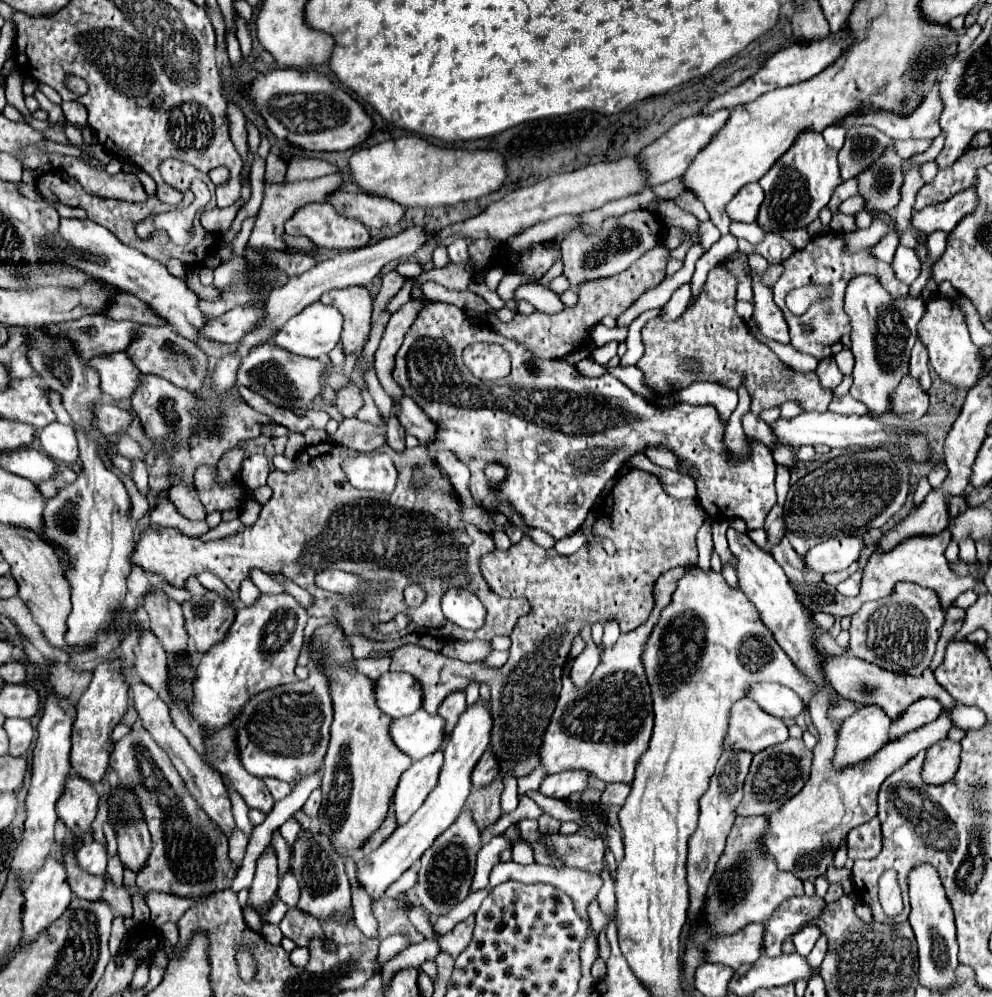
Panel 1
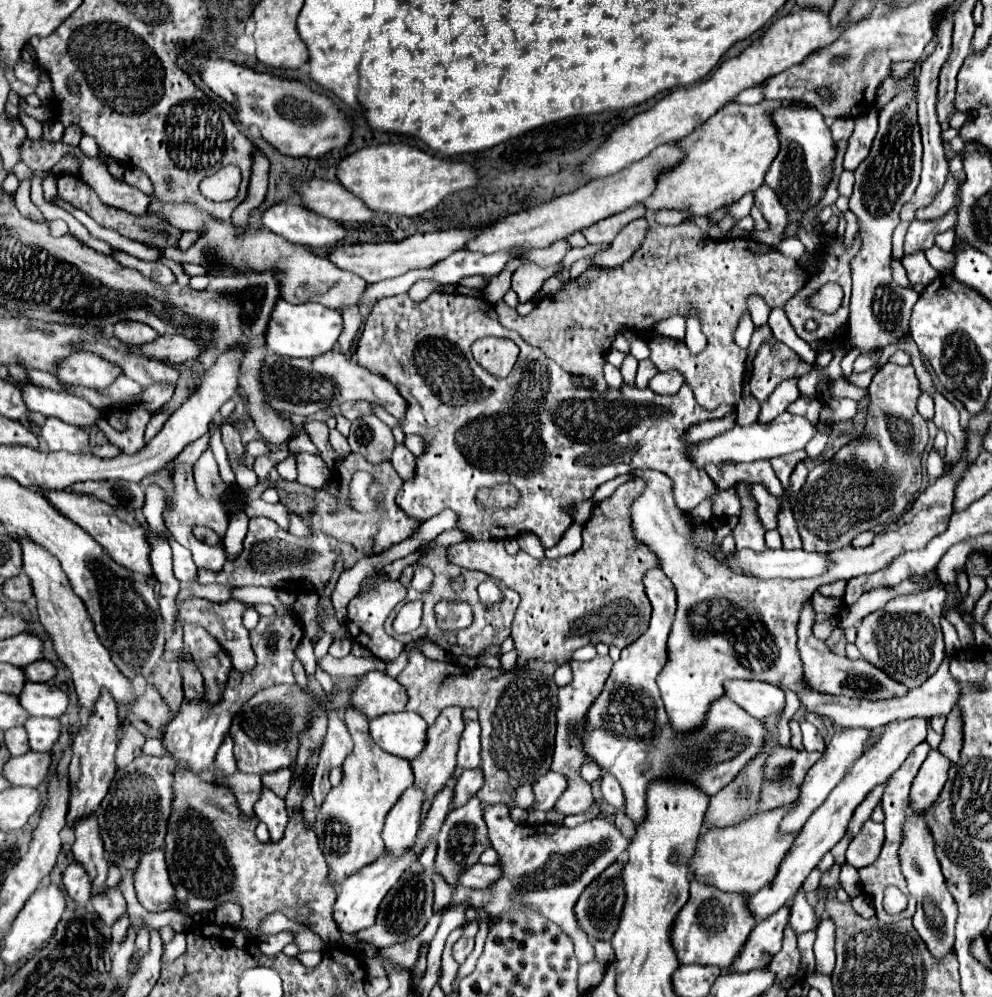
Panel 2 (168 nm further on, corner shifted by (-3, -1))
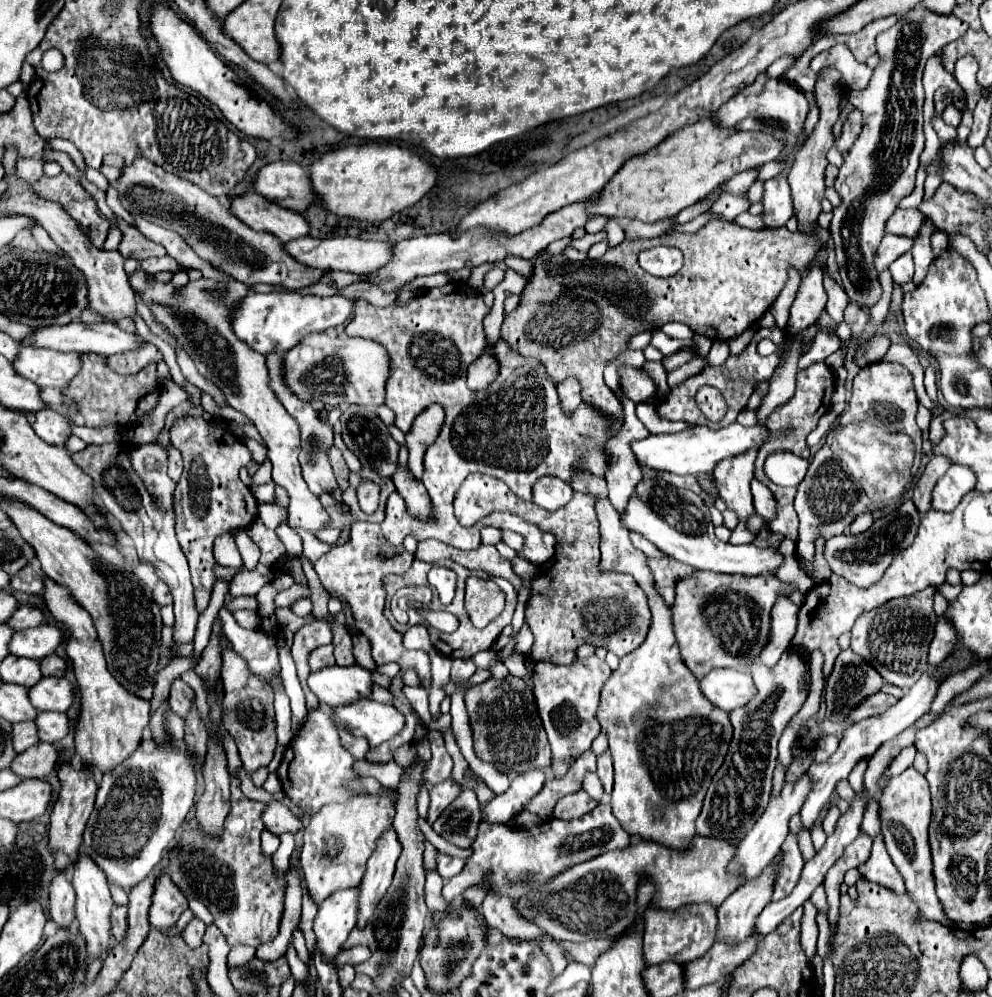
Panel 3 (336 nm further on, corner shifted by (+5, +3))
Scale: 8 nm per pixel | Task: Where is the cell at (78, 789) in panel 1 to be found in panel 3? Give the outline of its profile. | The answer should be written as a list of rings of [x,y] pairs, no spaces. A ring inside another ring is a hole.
[[[80,851],[76,863],[72,863],[72,883],[76,889],[76,919],[80,923],[80,933],[86,939],[88,953],[92,957],[106,953],[110,949],[110,921],[108,921],[108,917],[110,917],[110,909],[114,907],[114,901],[110,897],[108,883],[106,883],[102,869],[84,851]]]

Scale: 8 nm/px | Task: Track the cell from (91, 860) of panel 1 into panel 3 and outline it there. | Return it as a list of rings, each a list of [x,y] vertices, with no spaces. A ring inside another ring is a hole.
[[[58,873],[50,883],[50,917],[58,927],[70,925],[74,921],[76,893],[66,873]]]

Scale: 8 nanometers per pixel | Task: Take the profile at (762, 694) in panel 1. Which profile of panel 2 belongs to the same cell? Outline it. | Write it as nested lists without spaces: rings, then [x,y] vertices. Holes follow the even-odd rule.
[[[724,681],[724,695],[756,719],[780,713],[784,709],[784,691],[764,681]]]

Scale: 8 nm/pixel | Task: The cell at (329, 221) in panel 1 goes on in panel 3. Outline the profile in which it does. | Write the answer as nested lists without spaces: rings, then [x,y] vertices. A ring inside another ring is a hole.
[[[246,193],[230,199],[230,211],[256,231],[268,231],[284,243],[310,235],[310,223],[296,211],[284,209],[258,193]]]

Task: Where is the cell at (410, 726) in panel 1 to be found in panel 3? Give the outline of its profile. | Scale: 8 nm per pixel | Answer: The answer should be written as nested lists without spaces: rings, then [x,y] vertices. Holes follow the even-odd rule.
[[[374,699],[358,701],[356,705],[344,705],[342,709],[332,709],[332,715],[354,735],[368,739],[372,747],[390,741],[404,729],[404,713]]]

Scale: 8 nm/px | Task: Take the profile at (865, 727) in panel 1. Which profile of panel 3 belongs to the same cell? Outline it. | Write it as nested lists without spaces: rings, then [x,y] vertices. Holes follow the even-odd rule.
[[[806,771],[796,783],[784,783],[780,795],[770,799],[770,805],[764,811],[764,815],[760,817],[760,821],[756,821],[756,825],[748,831],[748,835],[738,845],[738,853],[736,853],[736,857],[734,857],[732,865],[730,865],[730,869],[734,873],[742,873],[746,879],[758,877],[760,871],[774,859],[774,855],[780,851],[784,839],[788,837],[788,823],[790,823],[790,819],[800,813],[806,797],[810,793],[810,785],[812,785],[812,777]]]

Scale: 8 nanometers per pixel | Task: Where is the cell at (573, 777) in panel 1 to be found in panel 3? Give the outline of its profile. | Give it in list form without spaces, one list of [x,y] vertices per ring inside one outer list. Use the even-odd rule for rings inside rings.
[[[534,769],[534,771],[518,775],[506,793],[496,795],[482,809],[482,819],[508,821],[512,815],[516,815],[526,803],[530,803],[540,793],[544,783],[546,783],[546,773],[542,769]]]

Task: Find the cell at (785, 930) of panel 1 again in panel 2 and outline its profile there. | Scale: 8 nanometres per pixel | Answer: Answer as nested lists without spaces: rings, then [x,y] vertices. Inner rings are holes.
[[[784,905],[768,919],[758,921],[752,933],[748,935],[744,949],[740,949],[740,953],[736,955],[736,961],[732,961],[732,967],[722,969],[722,975],[764,969],[782,945],[782,931],[788,925],[788,917],[790,917],[790,909],[788,905]]]

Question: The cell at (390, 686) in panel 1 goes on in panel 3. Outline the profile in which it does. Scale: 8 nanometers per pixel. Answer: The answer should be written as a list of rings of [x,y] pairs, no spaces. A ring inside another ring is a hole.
[[[362,665],[350,667],[324,667],[316,673],[310,673],[308,687],[320,699],[320,705],[342,707],[352,705],[358,699],[372,697],[372,673]]]

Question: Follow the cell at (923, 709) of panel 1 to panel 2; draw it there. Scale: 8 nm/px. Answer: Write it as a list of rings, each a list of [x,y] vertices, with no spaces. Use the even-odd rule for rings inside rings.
[[[924,719],[892,721],[892,723],[888,723],[884,727],[884,733],[882,733],[882,739],[878,741],[878,745],[874,745],[874,749],[870,749],[868,753],[864,753],[854,763],[854,767],[832,789],[832,793],[826,797],[826,801],[810,815],[810,819],[806,821],[806,825],[802,827],[802,831],[796,835],[792,847],[786,853],[786,857],[782,859],[774,881],[770,881],[768,885],[764,885],[760,891],[756,891],[752,895],[752,899],[748,899],[748,909],[750,909],[750,913],[752,913],[752,917],[756,921],[762,921],[762,919],[770,917],[782,905],[786,905],[790,901],[790,897],[796,895],[796,891],[802,887],[802,883],[808,877],[808,873],[818,865],[818,861],[822,859],[822,855],[828,853],[844,837],[844,833],[848,829],[848,821],[852,819],[852,813],[860,805],[860,801],[876,785],[888,781],[888,777],[896,769],[900,769],[900,765],[906,761],[906,757],[912,753],[912,749],[918,743],[922,743],[924,739],[926,739],[926,721]]]

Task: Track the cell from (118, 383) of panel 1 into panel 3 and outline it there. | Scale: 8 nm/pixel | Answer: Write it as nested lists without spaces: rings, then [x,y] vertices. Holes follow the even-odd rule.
[[[22,347],[14,369],[38,387],[64,389],[82,369],[80,353],[60,353],[54,349]]]

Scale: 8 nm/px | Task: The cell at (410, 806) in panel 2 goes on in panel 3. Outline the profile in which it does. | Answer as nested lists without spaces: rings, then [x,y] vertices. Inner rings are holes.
[[[390,827],[388,831],[382,833],[382,837],[378,839],[378,847],[372,853],[372,857],[368,859],[368,869],[364,873],[362,879],[362,887],[360,887],[360,917],[358,917],[358,927],[364,927],[366,921],[372,917],[380,897],[386,893],[388,885],[392,883],[392,875],[394,875],[394,865],[400,857],[400,841],[398,835],[394,831],[394,827]]]

